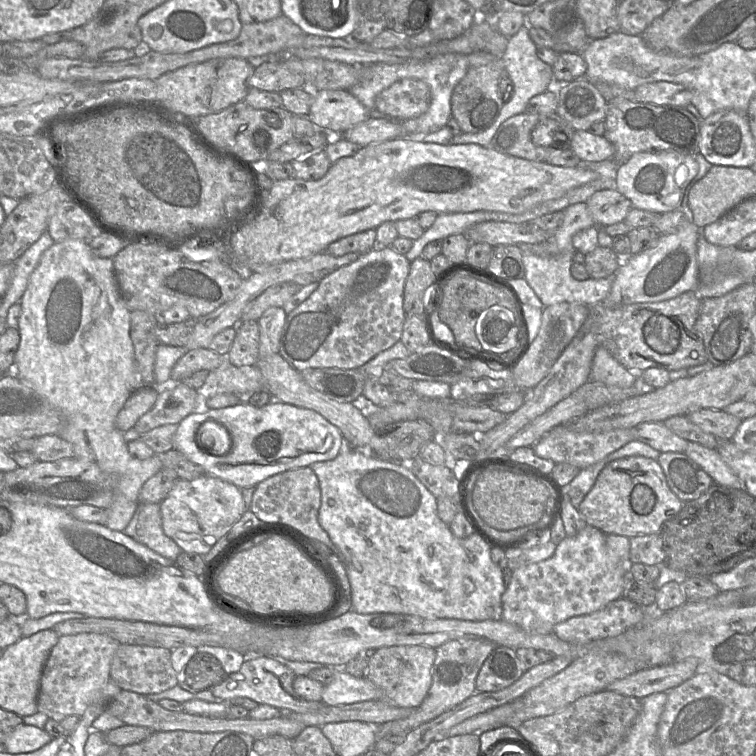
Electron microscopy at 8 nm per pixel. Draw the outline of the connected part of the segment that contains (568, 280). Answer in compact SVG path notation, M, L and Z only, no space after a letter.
M522 250L522 261L525 268L524 278L544 307L561 302L586 305L601 303L608 296L614 280L614 274L605 278L589 277L584 281L574 279L570 273L572 252L563 252L552 257L541 257Z

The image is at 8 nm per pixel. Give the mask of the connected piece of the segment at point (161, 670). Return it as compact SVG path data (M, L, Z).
M120 644L110 665L109 678L121 690L142 695L156 694L178 684L171 664L171 651L163 647Z

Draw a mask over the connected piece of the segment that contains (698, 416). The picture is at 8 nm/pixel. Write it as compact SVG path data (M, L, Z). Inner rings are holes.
M699 409L690 412L687 418L703 431L720 440L731 440L742 420L724 410Z

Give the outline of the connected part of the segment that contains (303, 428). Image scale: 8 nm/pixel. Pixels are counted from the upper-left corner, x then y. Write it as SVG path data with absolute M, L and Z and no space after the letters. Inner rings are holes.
M277 400L263 407L248 403L210 409L199 408L178 423L174 449L191 462L201 466L206 475L217 477L239 488L256 487L265 479L287 470L310 467L316 462L329 461L343 449L340 430L319 413ZM214 421L231 437L231 448L224 456L213 456L197 444L197 431L204 422Z

